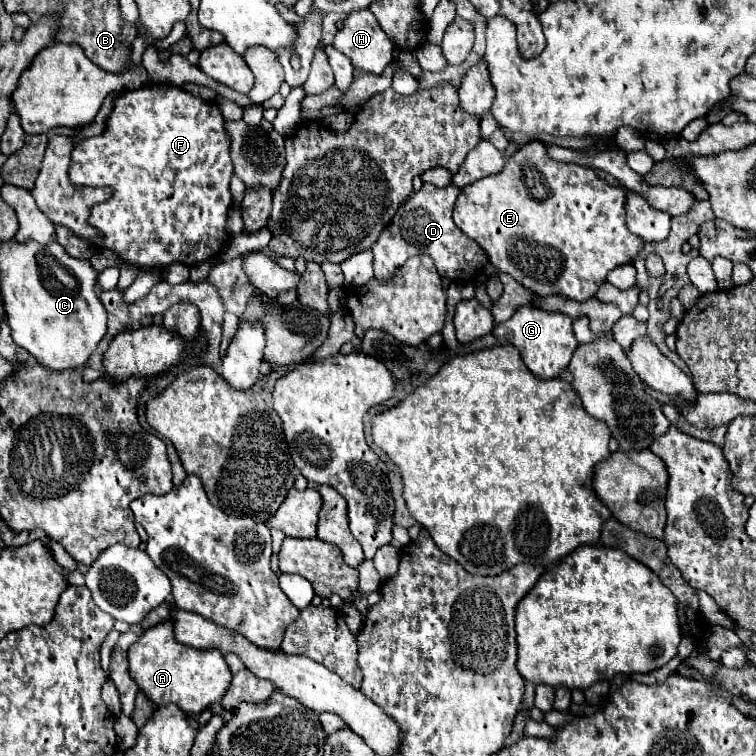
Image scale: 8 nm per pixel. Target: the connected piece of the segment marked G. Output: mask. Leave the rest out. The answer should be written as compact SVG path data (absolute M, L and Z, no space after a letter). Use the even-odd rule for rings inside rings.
M530 304L520 306L510 320L496 324L494 336L504 338L506 342L514 344L520 350L522 360L528 366L528 370L532 374L536 374L538 378L544 378L544 380L560 376L562 370L566 370L574 350L578 348L578 340L576 340L574 330L572 330L572 318L570 316L558 314L558 312L548 312L548 310L530 306Z

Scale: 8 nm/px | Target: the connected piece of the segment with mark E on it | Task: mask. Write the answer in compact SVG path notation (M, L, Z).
M542 142L522 146L508 158L500 174L472 182L460 192L454 208L456 226L484 248L498 272L510 274L518 284L538 296L560 294L578 302L594 298L608 272L616 266L632 264L644 246L644 240L626 228L624 188L608 184L590 168L552 160Z

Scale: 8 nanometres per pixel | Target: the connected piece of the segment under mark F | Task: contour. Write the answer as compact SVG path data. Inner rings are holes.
M152 84L122 92L116 98L104 132L76 144L68 176L76 188L96 184L114 186L114 198L92 206L88 222L98 230L104 246L124 262L140 270L162 270L174 262L192 266L216 256L230 240L226 220L232 204L230 178L234 170L228 148L224 118L214 102L192 96L172 84Z

